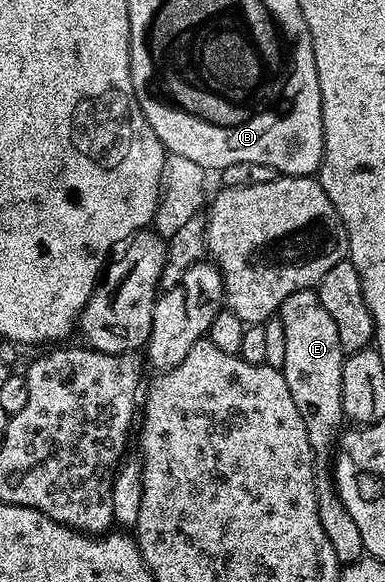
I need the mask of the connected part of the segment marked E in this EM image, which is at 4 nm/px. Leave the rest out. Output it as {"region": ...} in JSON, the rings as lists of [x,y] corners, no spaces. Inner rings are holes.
{"region":[[[310,288],[289,294],[289,298],[281,302],[277,318],[281,326],[285,326],[285,362],[281,369],[285,386],[289,386],[289,394],[293,394],[293,403],[301,413],[301,422],[305,422],[305,434],[309,434],[309,446],[315,456],[317,514],[321,518],[325,538],[329,538],[333,546],[333,554],[337,554],[340,565],[346,566],[362,560],[365,553],[361,530],[357,530],[353,518],[349,518],[349,510],[345,510],[335,490],[333,468],[328,463],[345,428],[341,402],[341,370],[345,353],[341,337],[337,335],[337,325],[332,316],[326,312],[325,306],[321,306],[318,291]]]}

